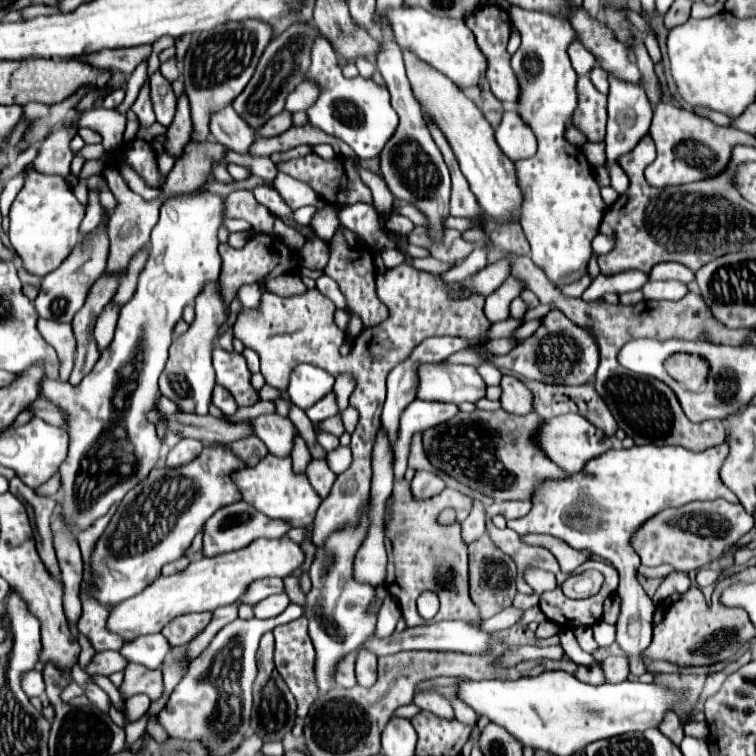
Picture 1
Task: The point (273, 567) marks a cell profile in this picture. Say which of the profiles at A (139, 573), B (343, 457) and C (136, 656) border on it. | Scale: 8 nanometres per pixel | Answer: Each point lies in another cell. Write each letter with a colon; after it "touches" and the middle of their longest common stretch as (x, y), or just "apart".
A: touches (139, 592)
B: apart
C: touches (142, 635)

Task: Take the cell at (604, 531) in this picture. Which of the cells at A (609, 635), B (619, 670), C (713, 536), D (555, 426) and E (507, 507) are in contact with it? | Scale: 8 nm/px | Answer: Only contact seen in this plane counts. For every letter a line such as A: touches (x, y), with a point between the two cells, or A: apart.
A: touches (616, 632)
B: touches (627, 665)
C: touches (670, 509)
D: touches (591, 460)
E: touches (525, 514)

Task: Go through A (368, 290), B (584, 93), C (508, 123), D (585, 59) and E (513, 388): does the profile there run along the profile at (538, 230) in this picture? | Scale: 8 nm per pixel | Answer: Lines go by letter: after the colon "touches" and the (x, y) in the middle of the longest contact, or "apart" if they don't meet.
A: apart
B: touches (577, 99)
C: touches (531, 133)
D: touches (570, 59)
E: apart

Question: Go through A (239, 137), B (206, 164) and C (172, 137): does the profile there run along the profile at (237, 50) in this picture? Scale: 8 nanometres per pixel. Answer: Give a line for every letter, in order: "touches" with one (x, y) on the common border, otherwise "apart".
A: touches (210, 115)
B: touches (201, 140)
C: touches (190, 114)

